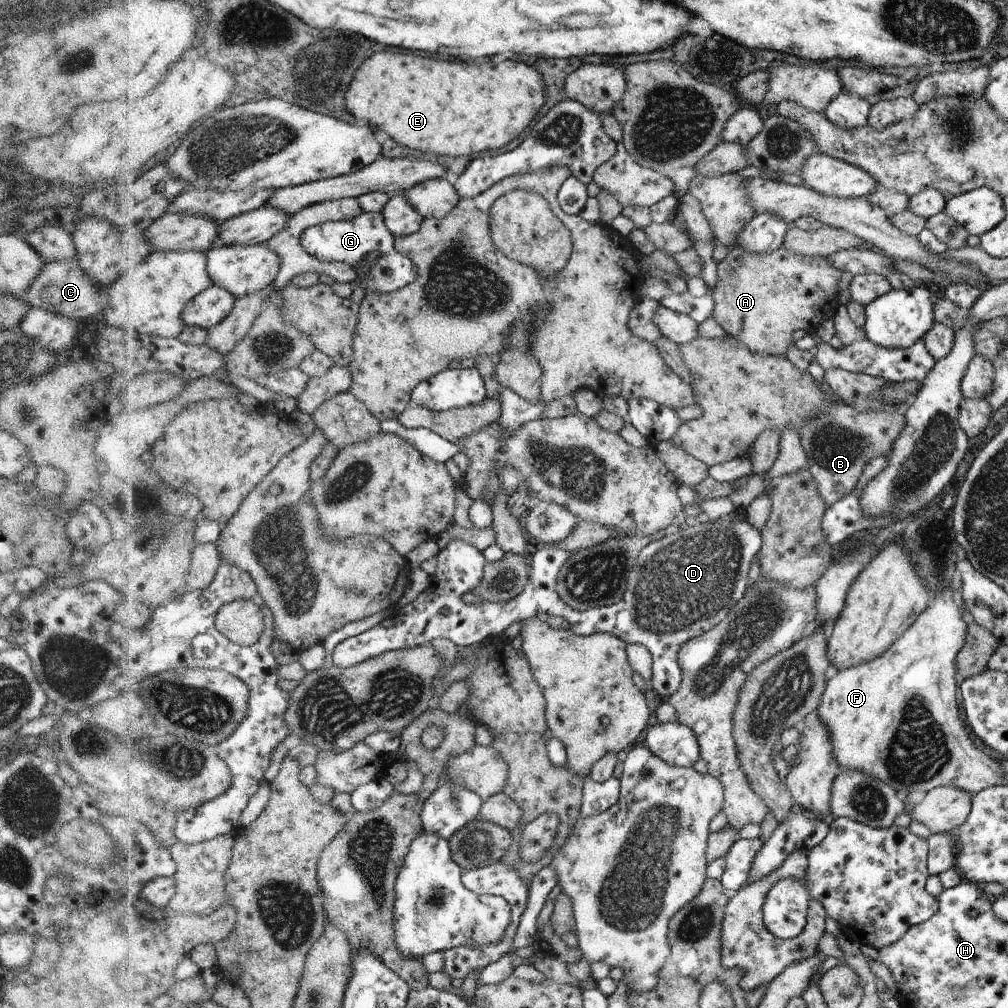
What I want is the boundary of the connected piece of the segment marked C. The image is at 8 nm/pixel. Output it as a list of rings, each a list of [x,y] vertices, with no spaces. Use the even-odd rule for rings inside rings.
[[[74,258],[44,263],[38,276],[34,278],[31,286],[23,292],[20,298],[31,308],[43,308],[48,312],[79,321],[103,310],[108,305],[109,295],[108,289],[102,291],[77,265],[77,260]]]

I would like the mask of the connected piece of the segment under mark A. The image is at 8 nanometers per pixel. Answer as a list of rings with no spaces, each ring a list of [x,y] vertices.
[[[736,246],[729,248],[729,253],[726,258],[717,264],[717,283],[714,290],[713,301],[715,307],[713,308],[713,318],[718,324],[725,330],[728,335],[738,337],[752,352],[756,353],[768,353],[769,355],[785,355],[786,349],[794,342],[792,341],[792,333],[795,330],[804,329],[808,332],[816,332],[817,328],[826,320],[826,318],[832,318],[832,314],[836,312],[838,308],[838,282],[840,282],[840,276],[842,271],[838,267],[835,267],[828,257],[805,257],[792,254],[788,249],[783,246],[778,250],[775,250],[770,254],[758,254],[739,249]]]

